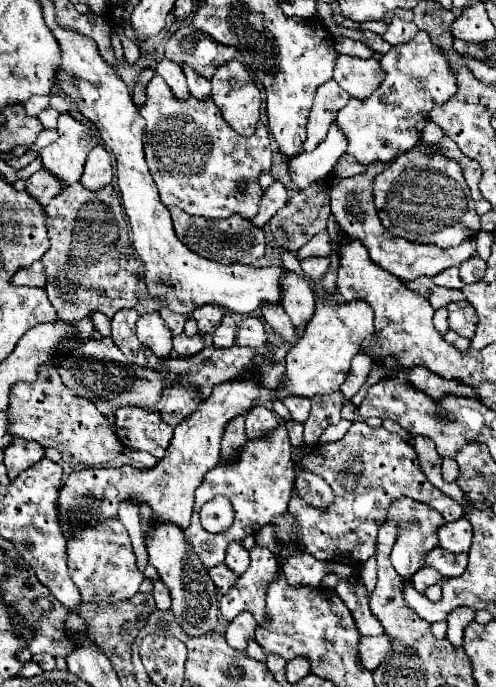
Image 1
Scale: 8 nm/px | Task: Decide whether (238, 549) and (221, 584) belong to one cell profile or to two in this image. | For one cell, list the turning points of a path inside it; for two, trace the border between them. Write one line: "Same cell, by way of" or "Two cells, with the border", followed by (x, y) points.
Two cells, with the border (225, 563), (226, 566), (229, 566), (230, 570), (233, 570), (239, 577)

